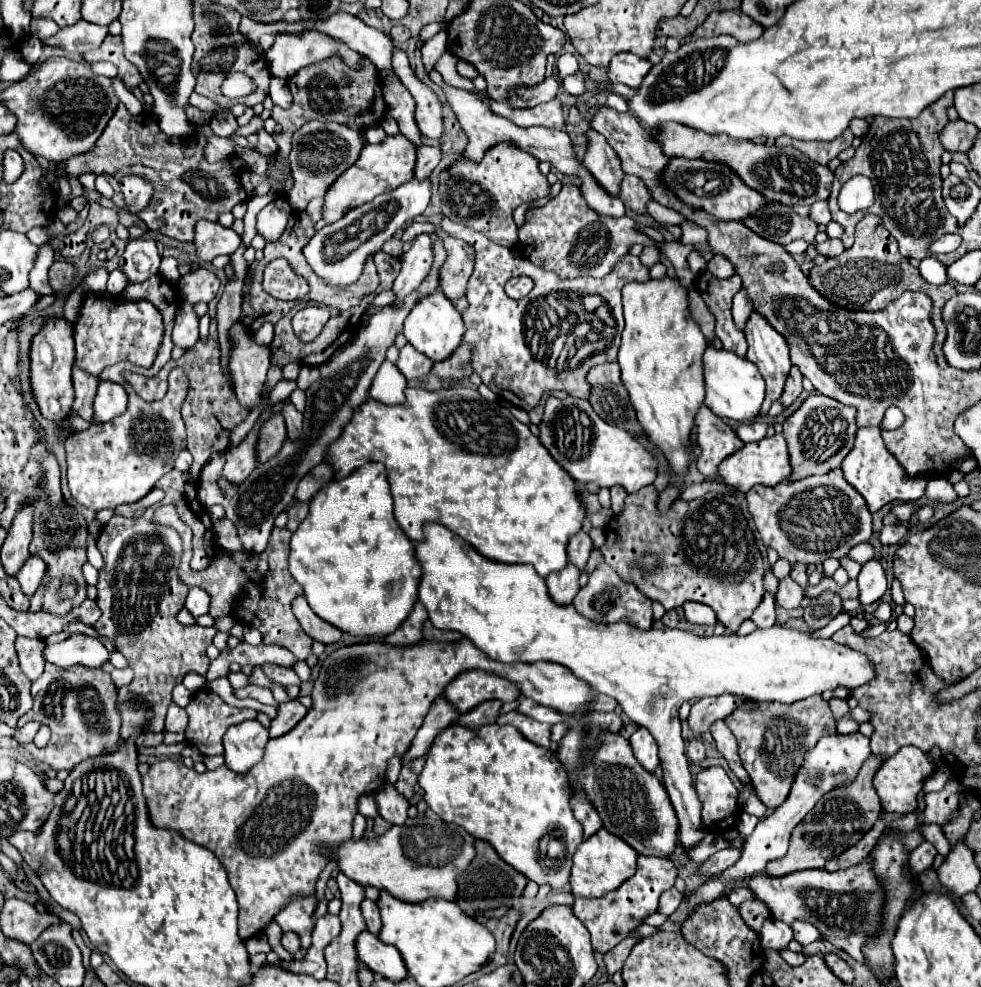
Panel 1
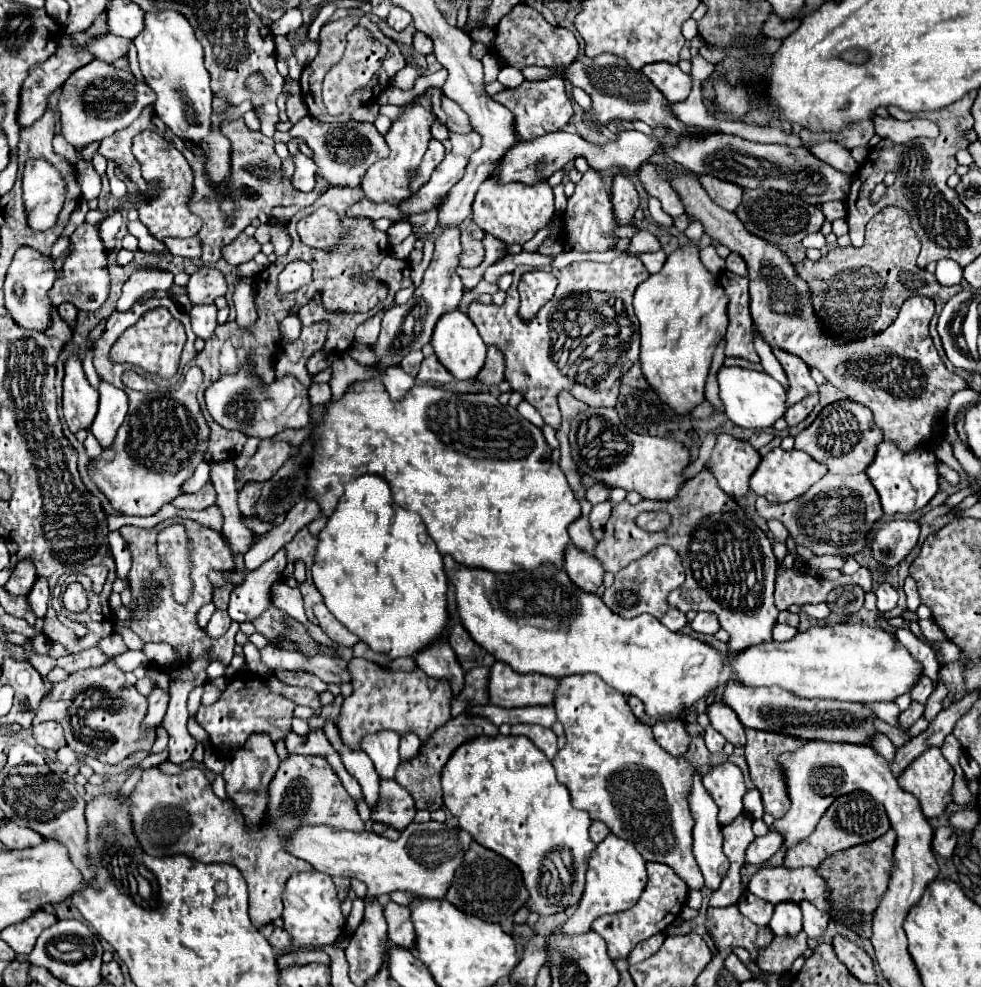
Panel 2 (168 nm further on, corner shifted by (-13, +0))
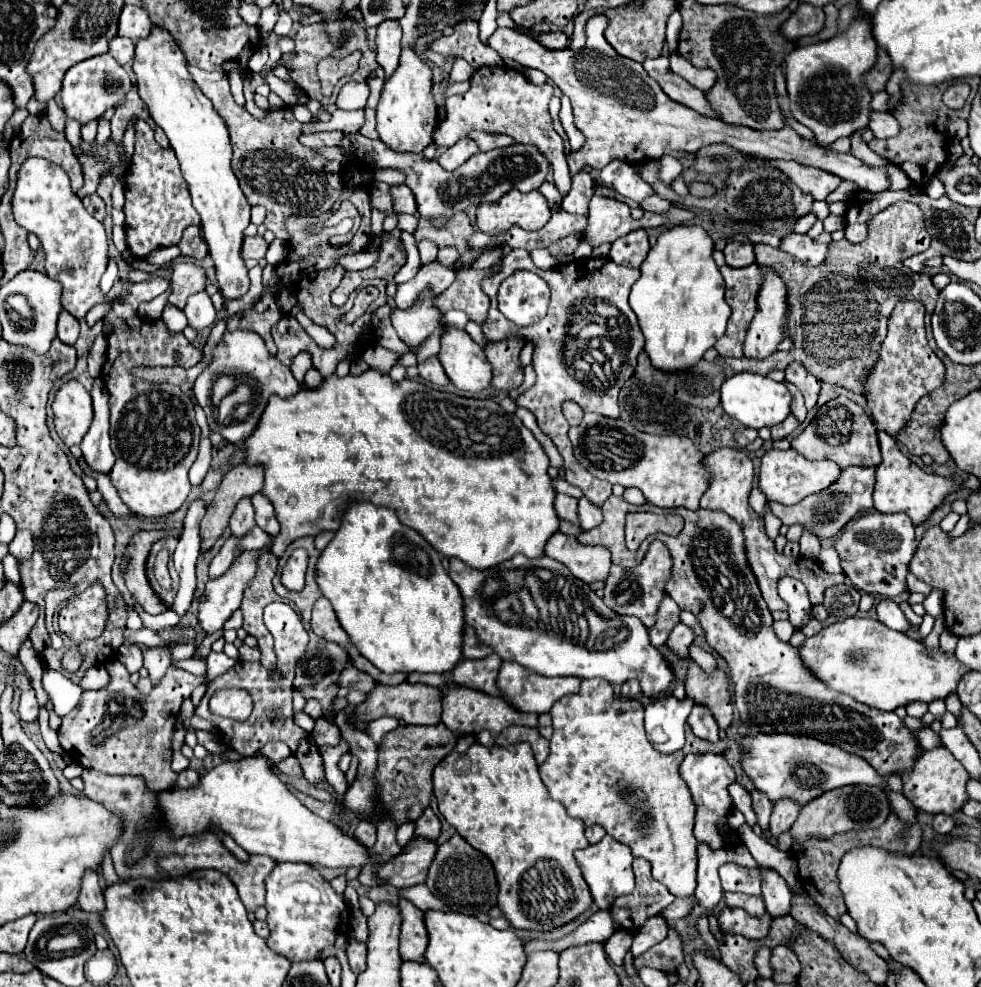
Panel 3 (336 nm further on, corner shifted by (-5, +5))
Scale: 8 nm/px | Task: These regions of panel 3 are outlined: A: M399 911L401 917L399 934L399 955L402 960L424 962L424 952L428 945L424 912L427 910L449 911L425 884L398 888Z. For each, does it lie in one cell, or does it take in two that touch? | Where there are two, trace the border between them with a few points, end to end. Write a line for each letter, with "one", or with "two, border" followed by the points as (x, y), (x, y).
A: two, border (399, 900), (407, 898), (424, 911)

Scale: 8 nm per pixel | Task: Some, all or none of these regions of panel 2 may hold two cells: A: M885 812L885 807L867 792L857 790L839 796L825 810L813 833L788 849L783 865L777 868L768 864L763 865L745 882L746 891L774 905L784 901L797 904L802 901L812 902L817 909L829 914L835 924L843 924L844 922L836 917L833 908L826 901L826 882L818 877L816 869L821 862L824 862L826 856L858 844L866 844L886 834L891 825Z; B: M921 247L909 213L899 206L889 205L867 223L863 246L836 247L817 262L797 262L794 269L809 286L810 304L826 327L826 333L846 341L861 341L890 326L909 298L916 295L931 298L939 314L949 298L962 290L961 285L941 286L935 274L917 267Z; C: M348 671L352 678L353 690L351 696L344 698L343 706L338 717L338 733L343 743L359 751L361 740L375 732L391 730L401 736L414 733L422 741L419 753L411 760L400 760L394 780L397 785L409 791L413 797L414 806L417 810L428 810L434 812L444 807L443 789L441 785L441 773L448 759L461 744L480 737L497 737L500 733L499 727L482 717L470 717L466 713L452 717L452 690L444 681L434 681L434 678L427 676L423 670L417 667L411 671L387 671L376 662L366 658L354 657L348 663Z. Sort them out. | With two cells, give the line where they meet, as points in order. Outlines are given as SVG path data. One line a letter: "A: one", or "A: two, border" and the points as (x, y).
A: two, border (782, 866), (792, 868), (809, 866), (815, 869)
B: one
C: two, border (451, 718), (436, 729), (422, 741)

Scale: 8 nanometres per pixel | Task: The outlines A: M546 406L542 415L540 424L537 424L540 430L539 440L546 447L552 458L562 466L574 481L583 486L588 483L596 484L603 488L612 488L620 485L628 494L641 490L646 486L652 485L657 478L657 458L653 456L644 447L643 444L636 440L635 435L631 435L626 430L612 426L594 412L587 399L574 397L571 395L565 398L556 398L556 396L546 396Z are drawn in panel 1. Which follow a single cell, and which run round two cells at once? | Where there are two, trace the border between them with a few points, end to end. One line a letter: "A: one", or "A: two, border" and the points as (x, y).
A: one

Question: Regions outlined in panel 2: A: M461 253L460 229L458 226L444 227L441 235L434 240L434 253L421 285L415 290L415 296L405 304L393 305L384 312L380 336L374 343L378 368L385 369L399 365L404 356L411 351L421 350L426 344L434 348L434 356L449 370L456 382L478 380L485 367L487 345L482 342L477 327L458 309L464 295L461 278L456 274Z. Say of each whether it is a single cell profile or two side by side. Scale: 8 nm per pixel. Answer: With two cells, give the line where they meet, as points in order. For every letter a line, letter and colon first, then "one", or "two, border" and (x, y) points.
A: two, border (457, 309), (450, 310), (435, 324), (430, 343)

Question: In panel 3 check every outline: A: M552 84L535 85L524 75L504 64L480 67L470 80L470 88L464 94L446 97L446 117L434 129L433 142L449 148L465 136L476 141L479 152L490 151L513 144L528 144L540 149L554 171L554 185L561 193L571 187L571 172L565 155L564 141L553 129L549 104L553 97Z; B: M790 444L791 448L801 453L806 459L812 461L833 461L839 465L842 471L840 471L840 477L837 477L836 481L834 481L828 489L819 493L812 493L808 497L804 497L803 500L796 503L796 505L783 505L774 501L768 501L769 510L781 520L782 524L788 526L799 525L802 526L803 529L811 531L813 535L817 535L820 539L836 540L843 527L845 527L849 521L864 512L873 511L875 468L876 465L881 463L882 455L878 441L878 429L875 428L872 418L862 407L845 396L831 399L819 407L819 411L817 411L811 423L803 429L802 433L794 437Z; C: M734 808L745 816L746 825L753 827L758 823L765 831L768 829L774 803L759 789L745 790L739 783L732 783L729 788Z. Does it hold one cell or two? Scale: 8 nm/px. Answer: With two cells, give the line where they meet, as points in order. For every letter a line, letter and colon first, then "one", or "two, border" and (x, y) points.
A: two, border (467, 135), (473, 130), (507, 134), (516, 143)
B: two, border (875, 467), (872, 465), (851, 465), (842, 469)
C: two, border (750, 793), (751, 808), (758, 822)

